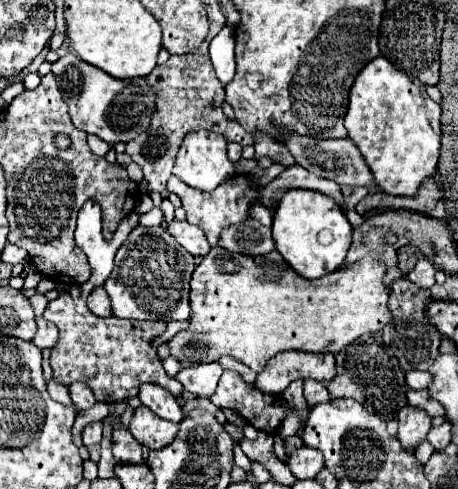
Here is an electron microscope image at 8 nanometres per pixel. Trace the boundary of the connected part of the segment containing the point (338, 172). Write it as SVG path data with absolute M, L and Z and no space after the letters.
M291 134L285 140L285 146L289 148L289 152L295 156L297 164L301 164L303 168L307 168L309 172L315 172L321 178L333 180L337 184L345 184L345 186L365 186L369 188L369 192L375 192L377 184L371 176L369 166L365 164L361 152L357 146L353 146L353 140L345 138L345 140L313 140L309 136L297 136Z

